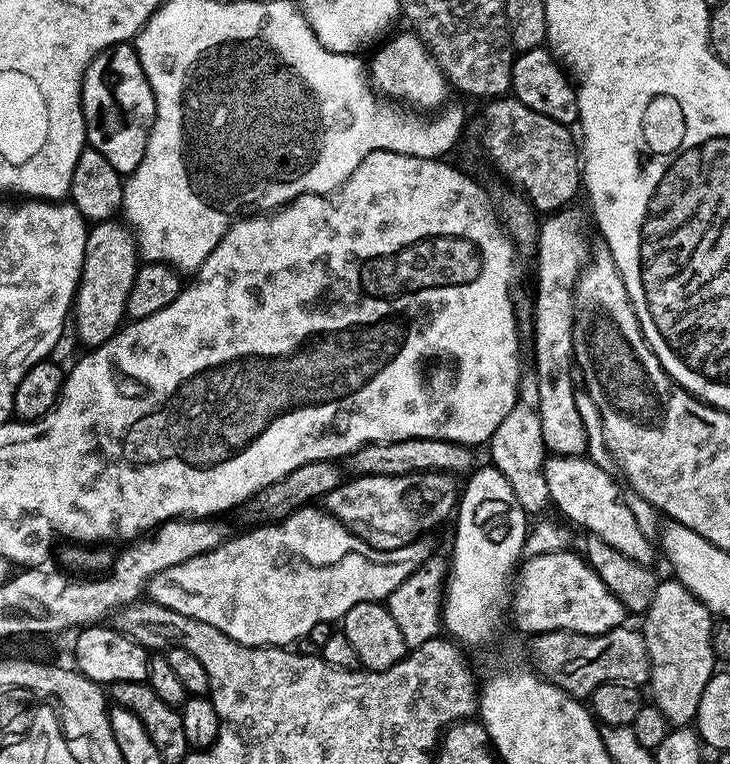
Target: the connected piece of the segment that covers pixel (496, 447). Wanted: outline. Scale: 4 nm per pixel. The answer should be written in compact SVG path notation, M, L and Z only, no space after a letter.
M525 375L520 382L519 402L514 406L514 410L510 410L510 416L506 418L506 422L498 426L498 430L492 435L490 441L491 467L497 468L502 478L510 482L514 494L518 497L518 506L522 506L522 510L532 518L543 517L545 515L543 512L547 508L549 510L552 501L544 473L546 449L539 410L538 382L535 375Z

